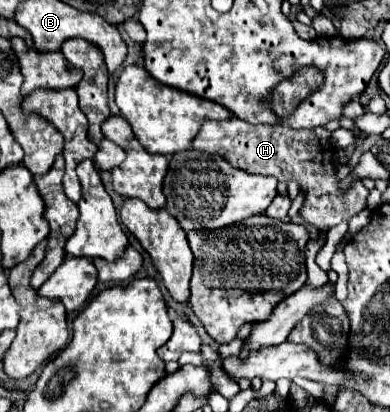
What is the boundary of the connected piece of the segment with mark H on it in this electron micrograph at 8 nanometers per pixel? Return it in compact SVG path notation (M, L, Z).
M205 121L197 139L193 139L195 151L209 151L211 155L225 155L229 163L241 167L249 173L273 175L279 181L299 181L301 189L307 191L303 209L299 211L305 223L311 223L317 231L327 231L341 221L349 221L353 215L367 207L369 189L357 179L353 181L349 193L339 193L339 181L335 177L333 165L333 145L331 131L315 127L313 131L291 131L287 127L269 127L269 125L251 125L245 121Z

